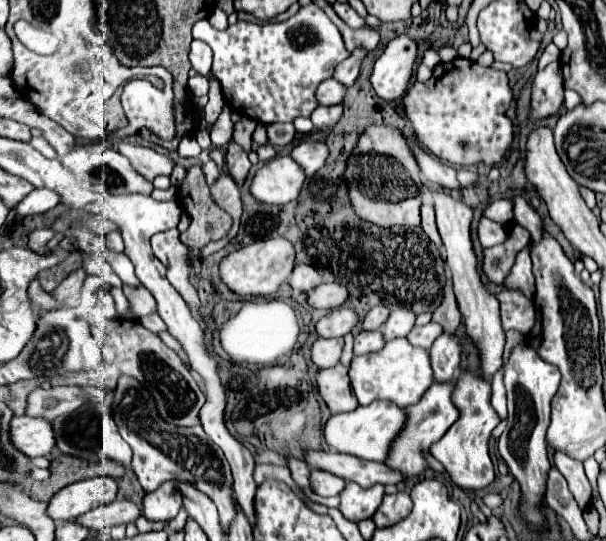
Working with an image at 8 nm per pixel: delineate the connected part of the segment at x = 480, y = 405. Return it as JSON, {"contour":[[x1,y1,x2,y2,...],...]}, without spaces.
{"contour":[[465,372,463,376,459,376,457,388,453,392,453,402,459,408,461,416,445,432,445,436,429,448,431,454,445,466,453,484,457,484,459,488,469,490,469,492,475,492,475,490,489,486,495,478,487,442,489,442,493,428,499,424,499,416,493,410,489,398,491,398,491,384,489,382,483,382,479,376,475,376,471,372]]}

